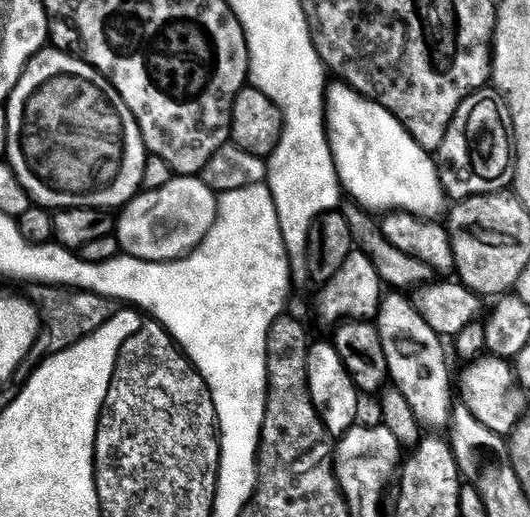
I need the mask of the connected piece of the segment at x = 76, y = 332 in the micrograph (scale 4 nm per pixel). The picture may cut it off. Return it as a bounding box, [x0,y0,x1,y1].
[31,284,119,358]

